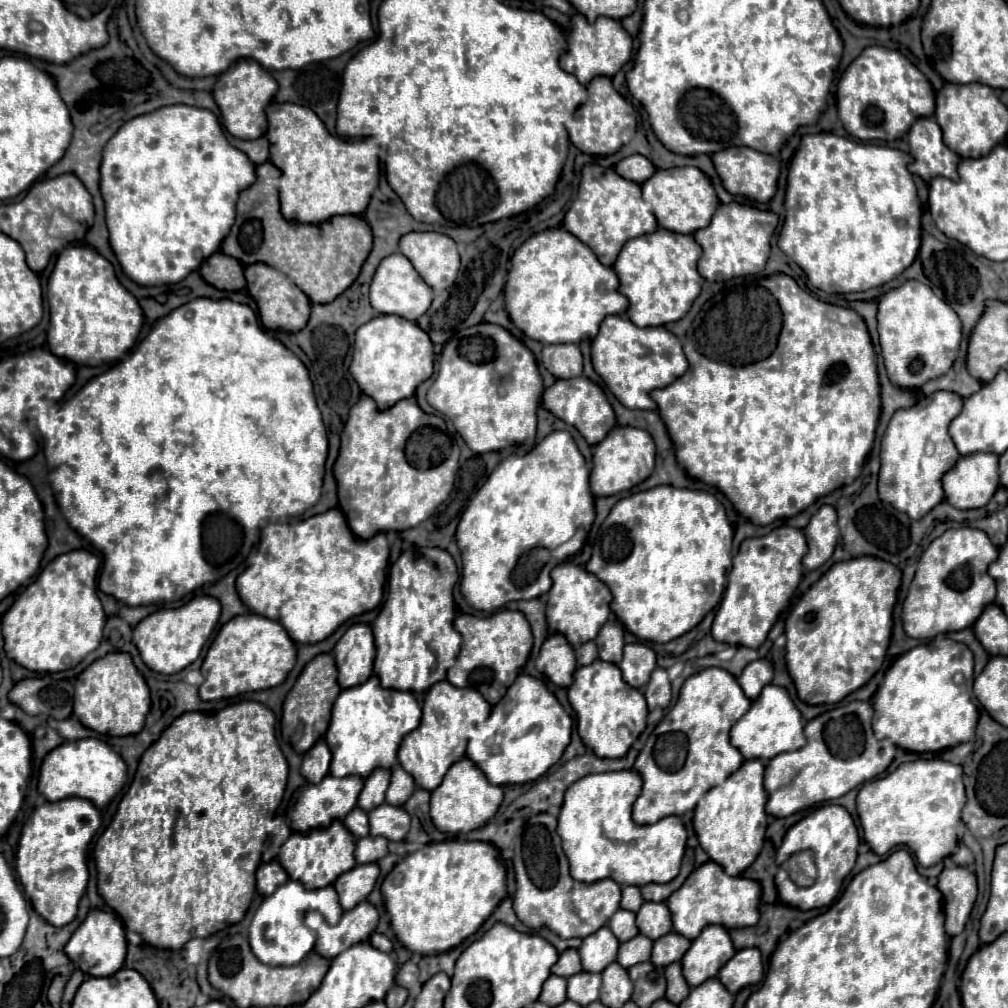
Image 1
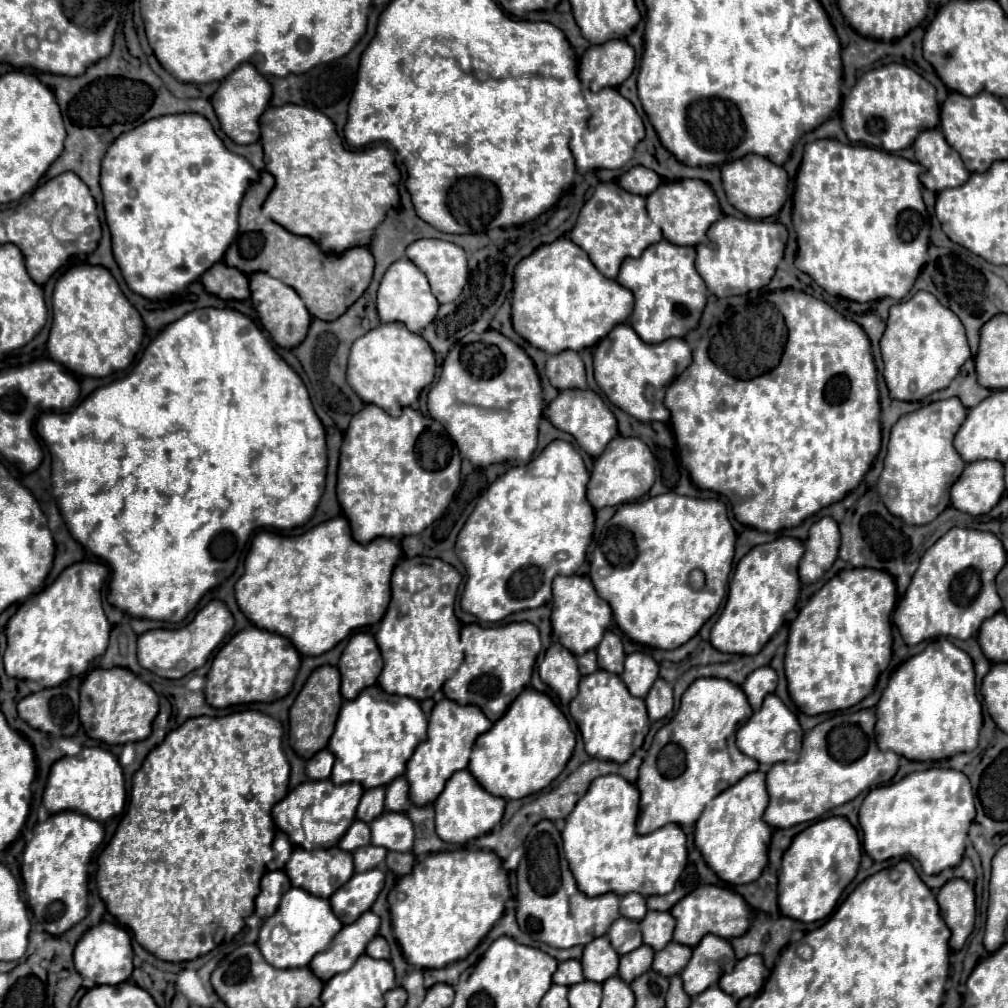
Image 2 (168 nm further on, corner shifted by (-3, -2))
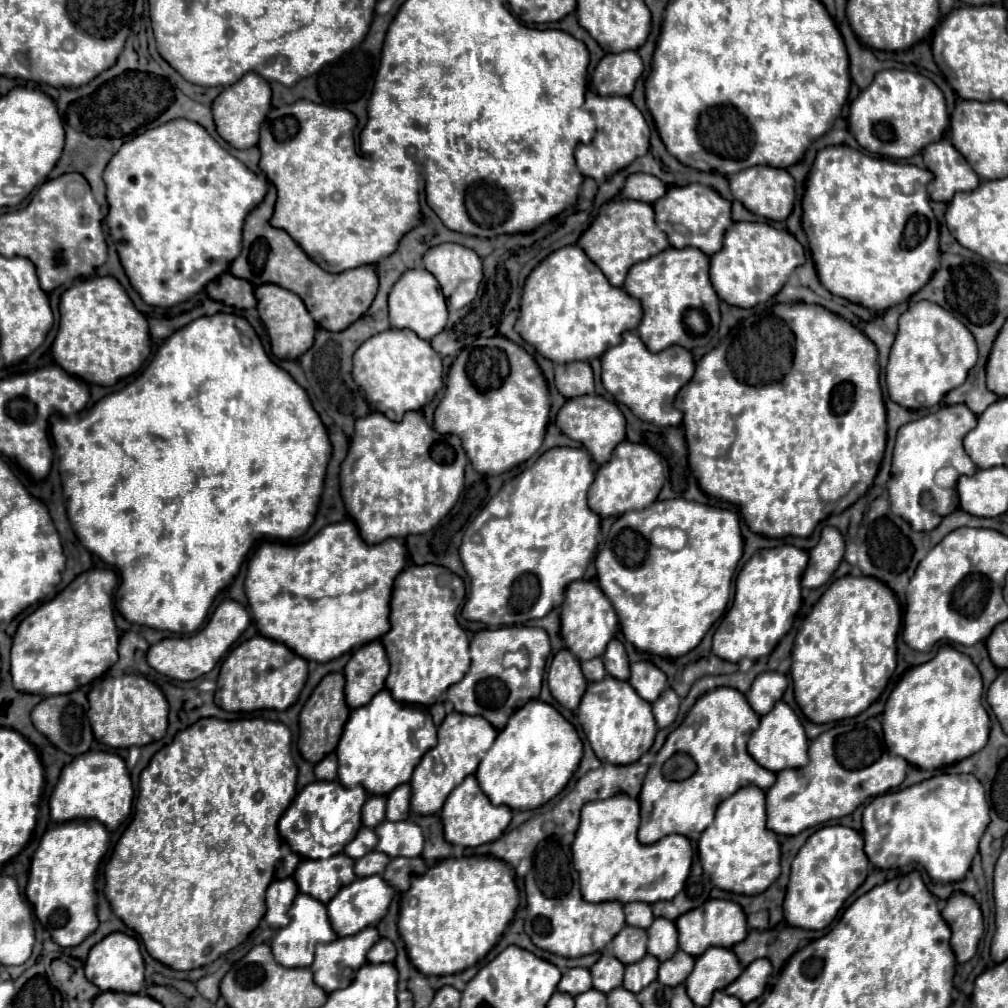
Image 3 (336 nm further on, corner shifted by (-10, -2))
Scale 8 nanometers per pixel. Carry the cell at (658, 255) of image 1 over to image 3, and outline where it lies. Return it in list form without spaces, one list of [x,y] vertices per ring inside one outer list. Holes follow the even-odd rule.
[[[668,247],[648,261],[632,265],[622,287],[642,303],[644,317],[638,325],[638,335],[652,353],[670,345],[694,349],[706,345],[718,331],[718,297],[708,279],[708,257],[700,249]]]

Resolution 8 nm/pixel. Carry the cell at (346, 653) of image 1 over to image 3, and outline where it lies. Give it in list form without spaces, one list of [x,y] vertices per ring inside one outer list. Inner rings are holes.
[[[370,641],[358,647],[344,667],[344,693],[348,707],[356,709],[360,705],[366,705],[380,689],[384,689],[388,671],[388,657],[380,641]]]

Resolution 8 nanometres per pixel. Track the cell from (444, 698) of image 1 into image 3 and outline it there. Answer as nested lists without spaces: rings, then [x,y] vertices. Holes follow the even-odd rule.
[[[448,713],[438,727],[438,745],[432,747],[422,761],[416,765],[410,785],[412,785],[412,803],[410,809],[420,815],[434,815],[442,809],[448,793],[460,785],[460,781],[472,775],[480,763],[480,755],[490,749],[498,731],[484,721],[484,717],[468,717],[464,713]]]

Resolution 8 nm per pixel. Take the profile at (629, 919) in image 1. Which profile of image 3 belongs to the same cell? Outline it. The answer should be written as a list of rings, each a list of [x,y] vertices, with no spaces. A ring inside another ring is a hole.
[[[626,925],[614,939],[612,939],[612,955],[620,959],[624,965],[636,963],[646,955],[648,935],[644,929],[636,929]]]

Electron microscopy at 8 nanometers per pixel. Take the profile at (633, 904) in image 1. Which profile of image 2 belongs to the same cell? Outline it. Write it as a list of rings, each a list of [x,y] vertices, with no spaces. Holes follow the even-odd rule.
[[[629,893],[621,897],[621,917],[627,917],[631,921],[641,921],[647,913],[645,907],[645,897],[639,893]]]

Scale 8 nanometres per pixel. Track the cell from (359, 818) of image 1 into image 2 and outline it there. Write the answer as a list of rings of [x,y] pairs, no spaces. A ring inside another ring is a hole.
[[[353,821],[353,825],[347,829],[347,833],[339,841],[339,849],[353,853],[359,847],[369,845],[369,825],[363,821]]]

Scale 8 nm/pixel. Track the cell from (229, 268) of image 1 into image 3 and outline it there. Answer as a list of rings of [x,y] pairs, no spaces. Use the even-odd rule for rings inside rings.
[[[228,271],[222,273],[220,277],[216,277],[216,281],[210,281],[206,285],[206,291],[208,291],[210,299],[222,301],[222,303],[238,307],[238,309],[250,309],[256,305],[254,287],[240,277],[232,277],[232,273],[228,273]]]

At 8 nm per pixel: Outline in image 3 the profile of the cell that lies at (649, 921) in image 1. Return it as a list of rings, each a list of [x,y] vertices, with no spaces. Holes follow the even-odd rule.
[[[658,917],[646,931],[648,931],[648,953],[658,957],[658,961],[666,961],[678,951],[678,931],[674,921]]]

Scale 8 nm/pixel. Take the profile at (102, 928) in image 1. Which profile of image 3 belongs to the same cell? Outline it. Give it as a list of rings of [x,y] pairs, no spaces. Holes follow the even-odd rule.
[[[110,933],[100,943],[96,943],[88,953],[84,971],[88,981],[92,981],[100,991],[138,993],[144,987],[144,959],[140,953],[140,945],[126,933]]]

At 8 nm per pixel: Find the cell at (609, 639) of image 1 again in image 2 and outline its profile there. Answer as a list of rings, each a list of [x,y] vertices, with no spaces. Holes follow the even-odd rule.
[[[607,631],[601,645],[597,647],[597,665],[599,665],[599,669],[621,675],[623,661],[625,661],[625,653],[623,653],[621,639],[613,631]]]

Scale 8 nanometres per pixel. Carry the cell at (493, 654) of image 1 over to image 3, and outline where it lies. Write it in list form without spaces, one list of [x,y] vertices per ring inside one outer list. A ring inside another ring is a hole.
[[[500,627],[500,629],[486,629],[478,631],[470,641],[470,655],[472,665],[470,671],[464,675],[462,681],[452,685],[446,691],[448,701],[454,705],[458,713],[466,715],[482,715],[488,719],[498,731],[504,729],[508,717],[526,705],[530,699],[538,699],[542,687],[542,675],[546,667],[546,659],[550,655],[550,639],[544,629],[538,627]],[[526,649],[529,665],[524,671],[516,667],[503,665],[504,655],[508,652]]]

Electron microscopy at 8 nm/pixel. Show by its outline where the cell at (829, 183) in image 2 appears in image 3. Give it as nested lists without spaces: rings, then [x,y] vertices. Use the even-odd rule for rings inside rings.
[[[832,145],[818,151],[802,197],[802,227],[818,279],[832,295],[884,313],[888,307],[910,299],[928,283],[940,265],[938,221],[926,191],[930,181],[932,173],[928,169],[874,157],[848,145]]]

